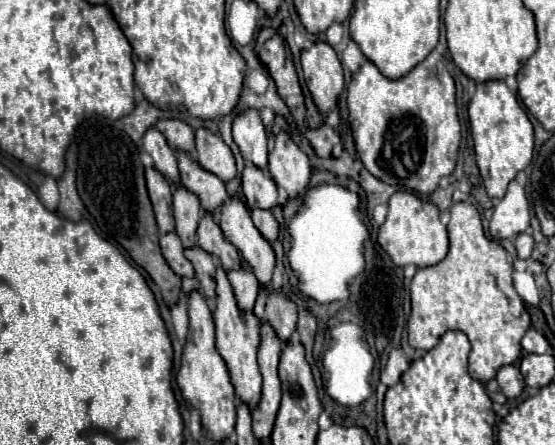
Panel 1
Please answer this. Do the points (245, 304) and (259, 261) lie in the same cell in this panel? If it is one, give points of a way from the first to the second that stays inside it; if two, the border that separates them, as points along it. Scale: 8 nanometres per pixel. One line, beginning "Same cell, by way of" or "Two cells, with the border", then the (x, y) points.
Two cells, with the border (243, 262), (247, 262), (249, 264), (249, 269), (252, 269), (252, 272), (254, 273), (256, 280), (258, 281), (259, 287)

